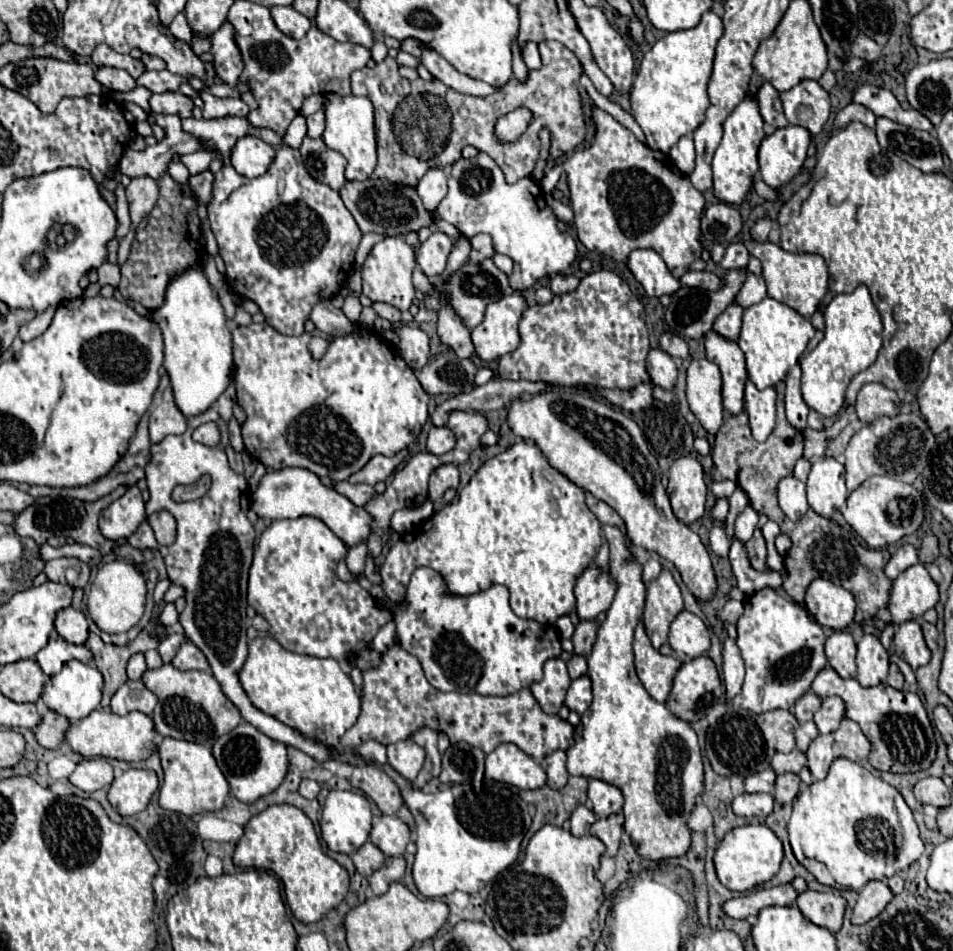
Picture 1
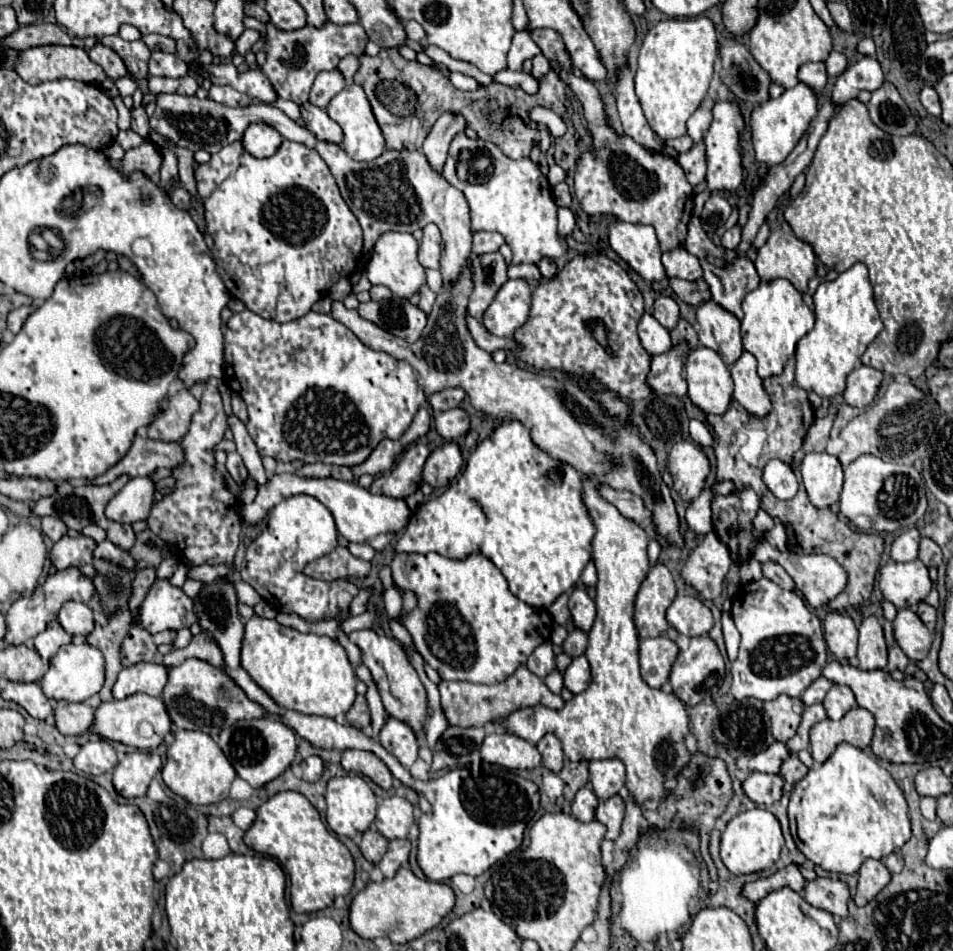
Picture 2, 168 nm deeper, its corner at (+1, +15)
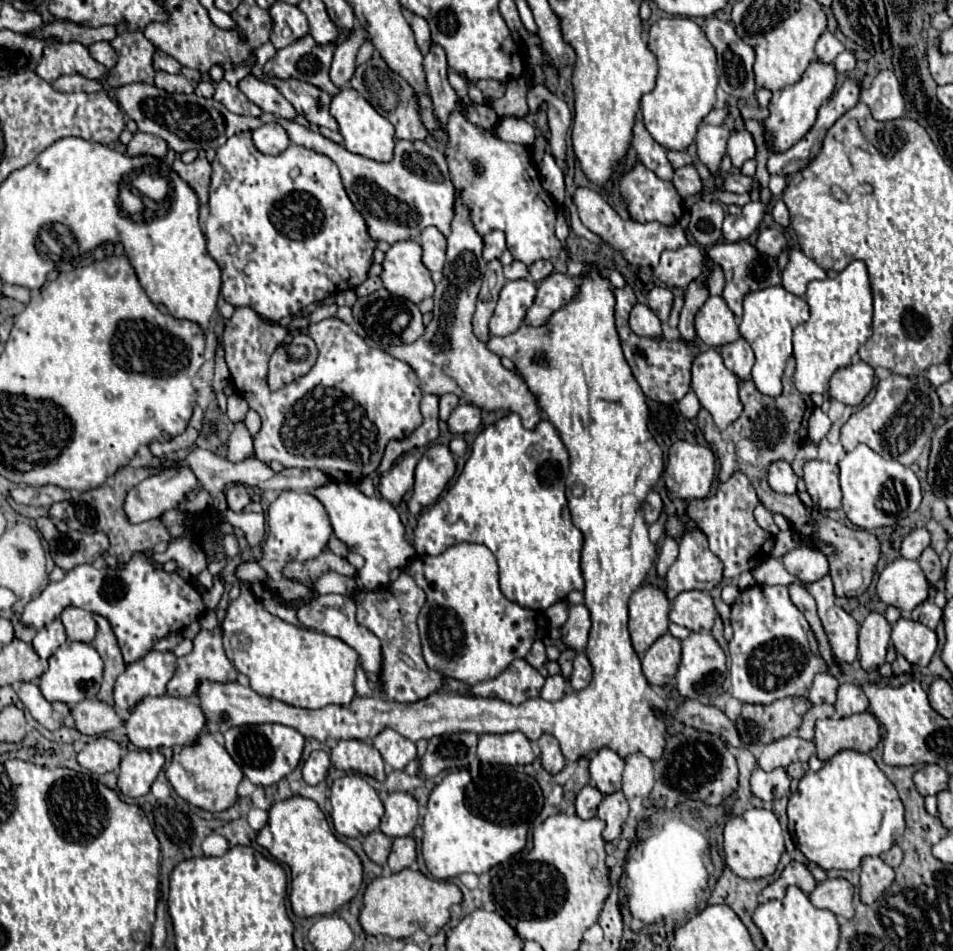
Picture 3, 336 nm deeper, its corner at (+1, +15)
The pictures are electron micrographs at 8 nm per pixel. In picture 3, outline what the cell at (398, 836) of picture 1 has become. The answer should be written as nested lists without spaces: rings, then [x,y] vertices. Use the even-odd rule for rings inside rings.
[[[389,793],[383,801],[385,813],[381,817],[381,831],[387,837],[405,837],[411,835],[413,827],[419,821],[417,801],[409,793]]]

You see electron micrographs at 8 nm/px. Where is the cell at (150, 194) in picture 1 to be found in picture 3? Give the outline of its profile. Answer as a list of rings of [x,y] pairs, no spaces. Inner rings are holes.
[[[137,131],[127,145],[127,155],[131,155],[131,157],[151,155],[151,157],[163,159],[165,153],[167,153],[167,143],[163,139],[149,135],[149,133],[141,133],[141,131]]]

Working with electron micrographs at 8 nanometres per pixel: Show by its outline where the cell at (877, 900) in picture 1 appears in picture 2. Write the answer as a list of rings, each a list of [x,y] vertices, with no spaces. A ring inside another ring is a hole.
[[[865,859],[859,869],[859,885],[857,885],[855,903],[859,907],[867,905],[889,881],[891,881],[891,873],[881,861]]]

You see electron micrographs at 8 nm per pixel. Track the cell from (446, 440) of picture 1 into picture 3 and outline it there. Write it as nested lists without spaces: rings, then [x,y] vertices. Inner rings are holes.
[[[467,403],[457,405],[457,409],[453,409],[453,413],[447,419],[447,429],[453,435],[475,433],[479,425],[481,425],[481,411]]]

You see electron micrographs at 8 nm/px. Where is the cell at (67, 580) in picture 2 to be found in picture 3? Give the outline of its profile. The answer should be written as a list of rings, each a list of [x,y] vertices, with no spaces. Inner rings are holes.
[[[145,553],[135,555],[129,563],[123,563],[123,567],[117,569],[95,569],[91,565],[73,567],[65,573],[65,579],[51,581],[41,595],[33,597],[25,605],[21,623],[31,629],[41,629],[41,625],[57,619],[69,605],[103,615],[113,625],[127,663],[141,659],[159,639],[169,633],[183,631],[205,611],[201,593],[195,583],[181,579],[177,573],[165,573],[163,569],[157,571],[155,565],[145,557]]]

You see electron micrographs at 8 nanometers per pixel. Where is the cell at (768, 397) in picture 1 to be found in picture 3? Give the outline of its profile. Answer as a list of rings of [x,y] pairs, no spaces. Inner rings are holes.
[[[739,337],[731,345],[721,347],[721,357],[725,361],[725,367],[729,371],[733,371],[739,381],[745,381],[747,377],[751,377],[755,355],[753,355],[753,349],[749,347],[749,343],[743,337]]]

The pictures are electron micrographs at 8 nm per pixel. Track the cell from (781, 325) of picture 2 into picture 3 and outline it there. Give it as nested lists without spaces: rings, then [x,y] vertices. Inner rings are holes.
[[[775,285],[747,293],[743,299],[743,309],[745,315],[739,325],[739,331],[755,353],[755,365],[751,373],[753,381],[761,393],[777,397],[781,393],[781,377],[787,359],[793,355],[793,343],[791,343],[793,329],[809,319],[809,305],[803,297],[797,297],[787,289],[783,289],[783,285]]]

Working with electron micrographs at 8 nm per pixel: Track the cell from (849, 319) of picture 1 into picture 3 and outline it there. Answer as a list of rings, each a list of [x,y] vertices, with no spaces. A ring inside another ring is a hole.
[[[853,261],[833,279],[827,277],[823,281],[811,281],[805,301],[811,307],[811,317],[793,331],[793,355],[797,361],[795,387],[807,395],[827,395],[831,375],[837,369],[849,365],[859,347],[871,337],[873,297],[865,263]]]

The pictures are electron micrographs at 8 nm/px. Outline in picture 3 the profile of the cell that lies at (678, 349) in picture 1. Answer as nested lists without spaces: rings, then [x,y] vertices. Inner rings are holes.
[[[653,287],[647,295],[647,301],[649,301],[651,311],[661,321],[669,319],[669,313],[671,313],[671,307],[673,307],[673,293],[667,287]]]

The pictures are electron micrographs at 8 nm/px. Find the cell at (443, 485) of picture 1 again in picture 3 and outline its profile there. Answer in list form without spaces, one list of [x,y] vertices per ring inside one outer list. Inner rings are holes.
[[[431,445],[415,469],[415,491],[409,499],[409,511],[421,513],[433,505],[455,475],[455,457],[447,445]]]

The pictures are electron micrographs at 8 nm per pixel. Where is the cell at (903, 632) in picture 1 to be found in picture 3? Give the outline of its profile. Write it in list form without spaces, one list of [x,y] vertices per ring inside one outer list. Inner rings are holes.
[[[901,617],[893,625],[893,645],[899,655],[903,655],[915,667],[927,667],[935,649],[937,649],[937,635],[925,625]]]

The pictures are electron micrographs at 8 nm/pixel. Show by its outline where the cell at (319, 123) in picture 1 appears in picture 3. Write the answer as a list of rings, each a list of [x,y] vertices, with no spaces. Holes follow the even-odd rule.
[[[355,27],[351,37],[347,41],[343,41],[333,55],[333,65],[329,71],[329,77],[333,81],[333,85],[337,85],[337,89],[343,89],[349,85],[351,77],[353,77],[353,69],[355,65],[355,53],[359,49],[359,45],[367,39],[367,33],[363,27]]]

